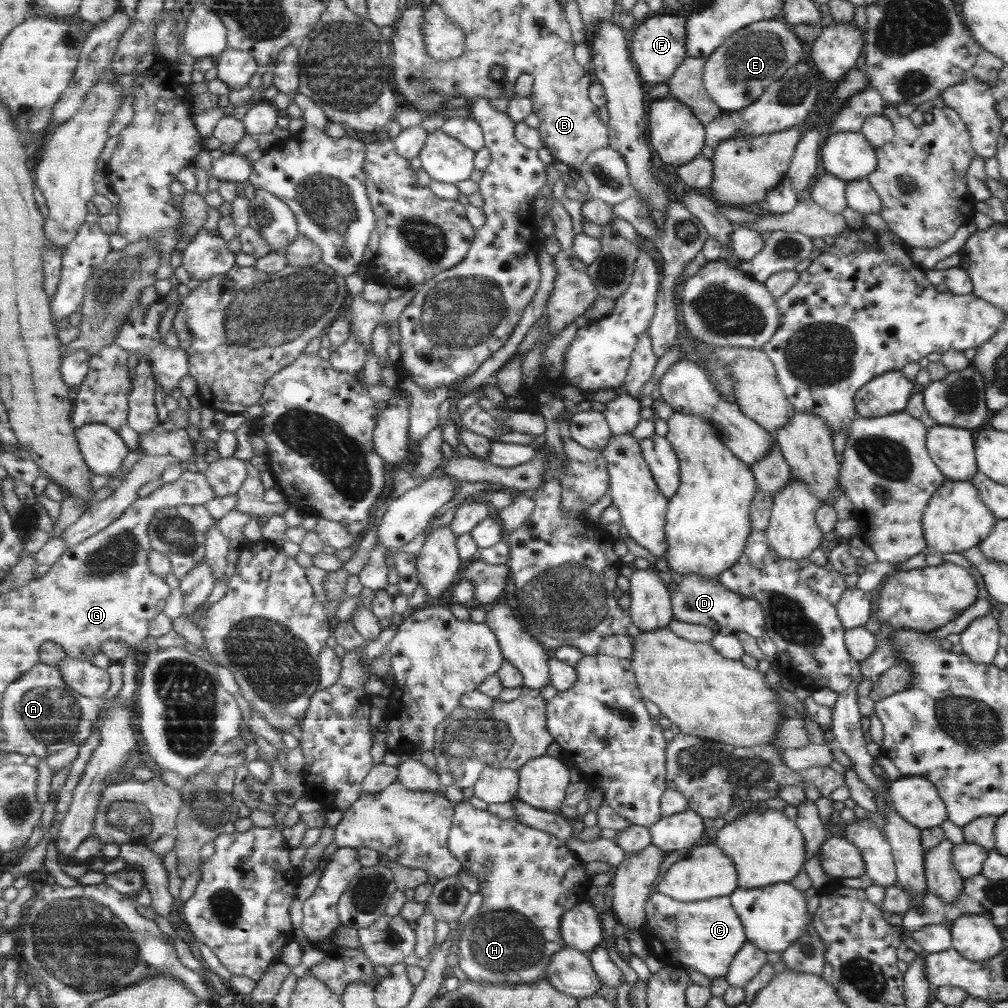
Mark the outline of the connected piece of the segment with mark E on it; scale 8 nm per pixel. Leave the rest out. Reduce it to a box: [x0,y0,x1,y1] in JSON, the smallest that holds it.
[704,20,803,111]

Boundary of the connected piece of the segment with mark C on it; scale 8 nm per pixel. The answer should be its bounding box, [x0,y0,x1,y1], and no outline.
[643,890,748,980]

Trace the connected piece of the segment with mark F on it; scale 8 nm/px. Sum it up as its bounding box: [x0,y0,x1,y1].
[632,12,689,85]

